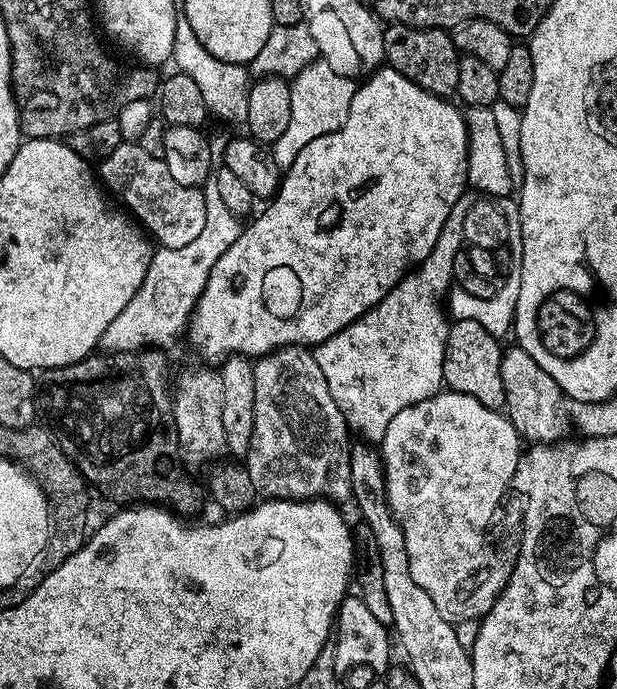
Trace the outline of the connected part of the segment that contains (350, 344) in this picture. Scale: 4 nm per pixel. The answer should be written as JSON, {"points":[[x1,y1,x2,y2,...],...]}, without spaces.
{"points":[[465,191,458,202,454,202,450,214,446,214,442,234,438,234,438,242,434,242,434,250,430,250,428,257,396,283,396,287,384,295,382,302,378,302,365,316,346,326,346,330,338,330,338,334,326,338,326,342,315,345,318,370,322,370,326,386,330,386,330,398,334,398,334,402,338,402,338,406,344,411,349,429,353,433,361,432,364,435,361,437,373,446,379,445,383,440,386,426,390,426,390,418,394,418,398,410,406,410,418,402,426,402,426,398,436,395,445,387,444,355,450,327,446,301,456,278,454,258,458,258,466,244,462,222,466,222,466,213,477,199,475,191]]}

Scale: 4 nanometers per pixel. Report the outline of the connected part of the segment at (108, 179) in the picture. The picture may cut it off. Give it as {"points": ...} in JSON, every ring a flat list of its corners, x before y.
{"points":[[138,142,120,143,110,155,99,161,98,176,111,195,113,192,128,203,127,211,147,229,151,239,159,247,187,246,194,242,194,238,198,238,198,234,202,234,209,206,209,201,204,200,203,191,174,182,174,178,170,178,170,170,166,170,163,158,146,154,146,150,142,150]]}

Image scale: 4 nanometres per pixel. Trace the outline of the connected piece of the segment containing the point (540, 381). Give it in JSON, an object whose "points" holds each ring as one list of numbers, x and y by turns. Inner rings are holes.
{"points":[[518,346,505,347,503,349,500,361,502,362,502,390,504,391,504,408,509,422,514,426,514,430,520,435,521,441,527,442,532,446,547,446,563,441,564,436,570,430,570,412,566,407,566,397,564,392]]}

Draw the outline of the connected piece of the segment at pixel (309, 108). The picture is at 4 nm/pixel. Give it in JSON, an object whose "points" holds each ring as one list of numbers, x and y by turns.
{"points":[[317,58,313,64,307,64,300,73,291,81,292,93,290,94,290,123,282,138,278,138,271,145,272,153,276,155,281,169,286,170,294,162,298,150,306,146,314,138,322,134,330,134,346,122,350,114,350,102,354,98,358,87,357,81,350,76,338,74,322,58]]}

